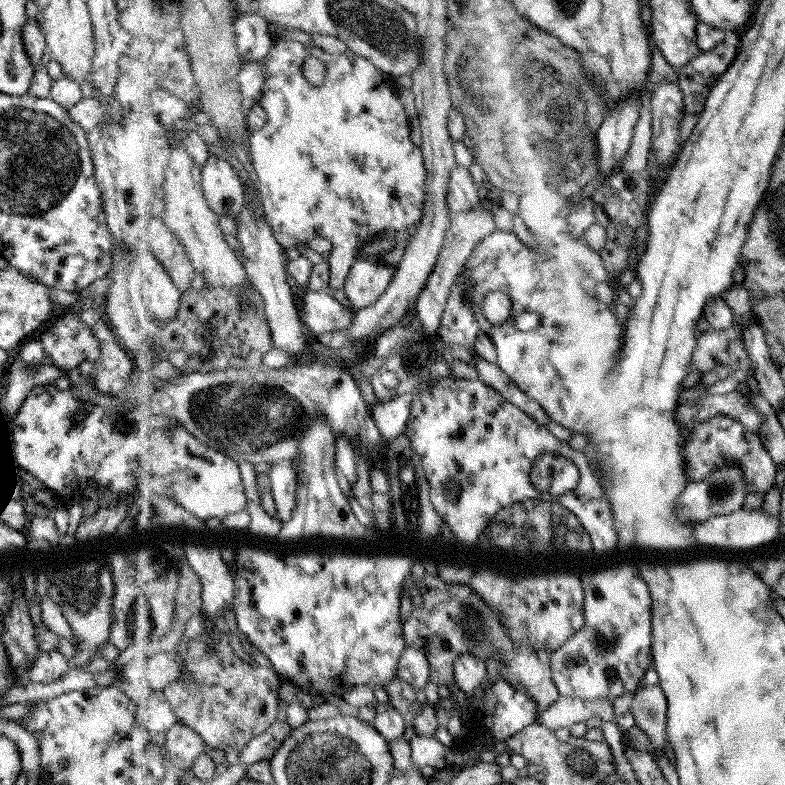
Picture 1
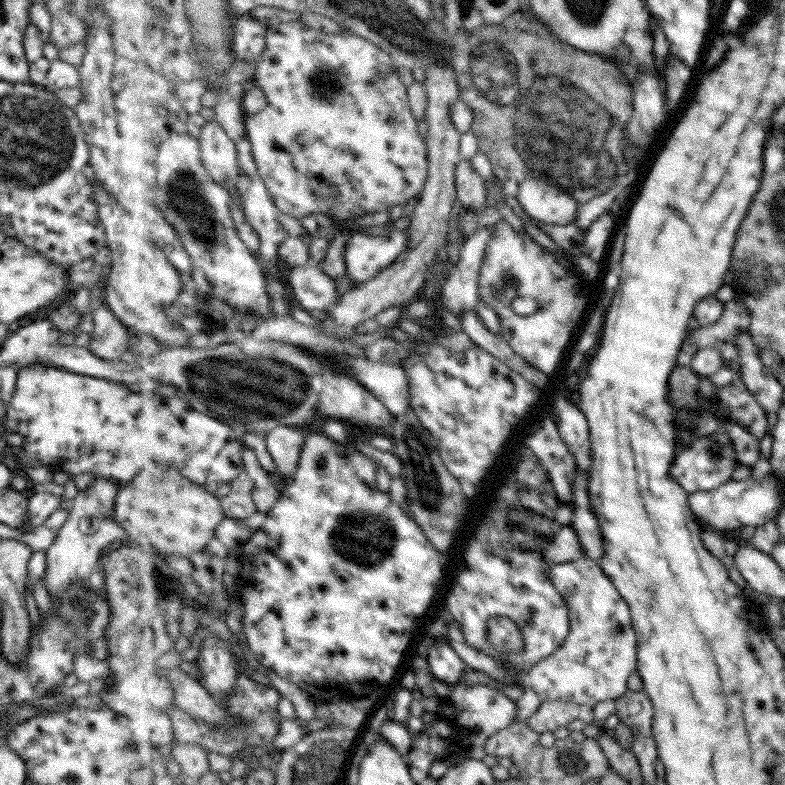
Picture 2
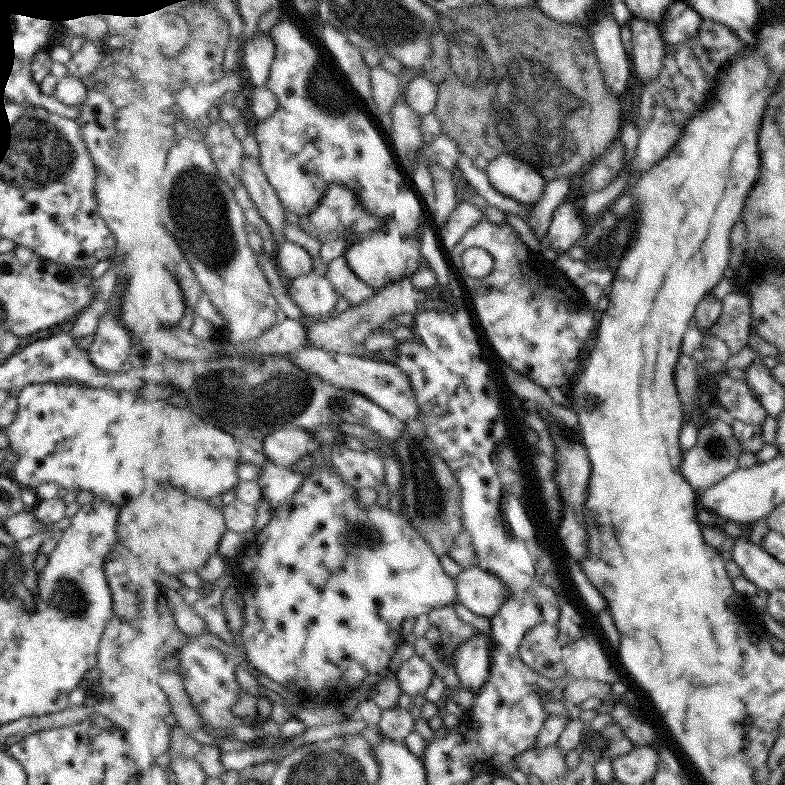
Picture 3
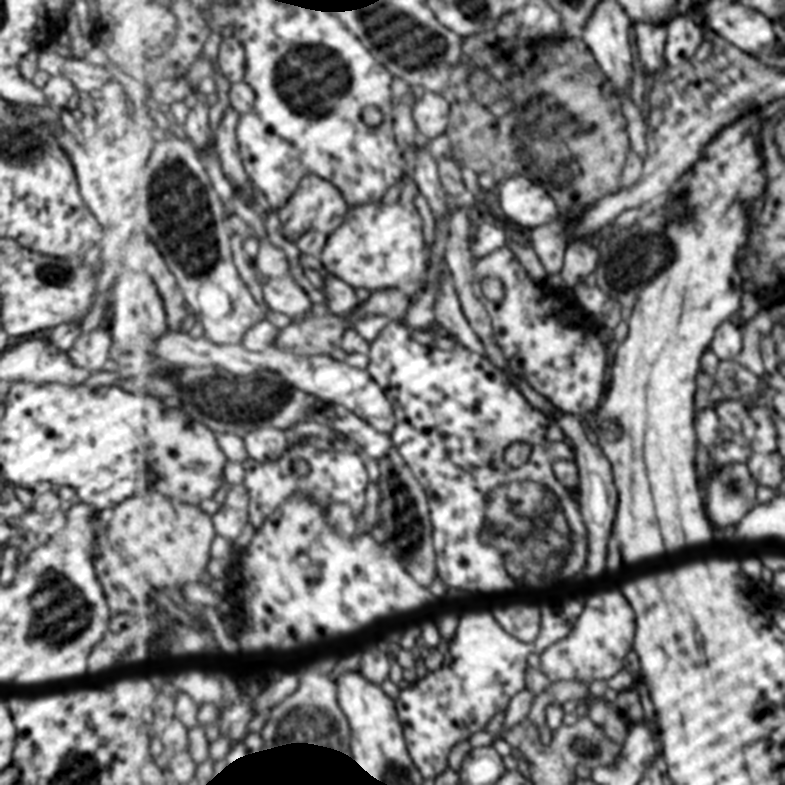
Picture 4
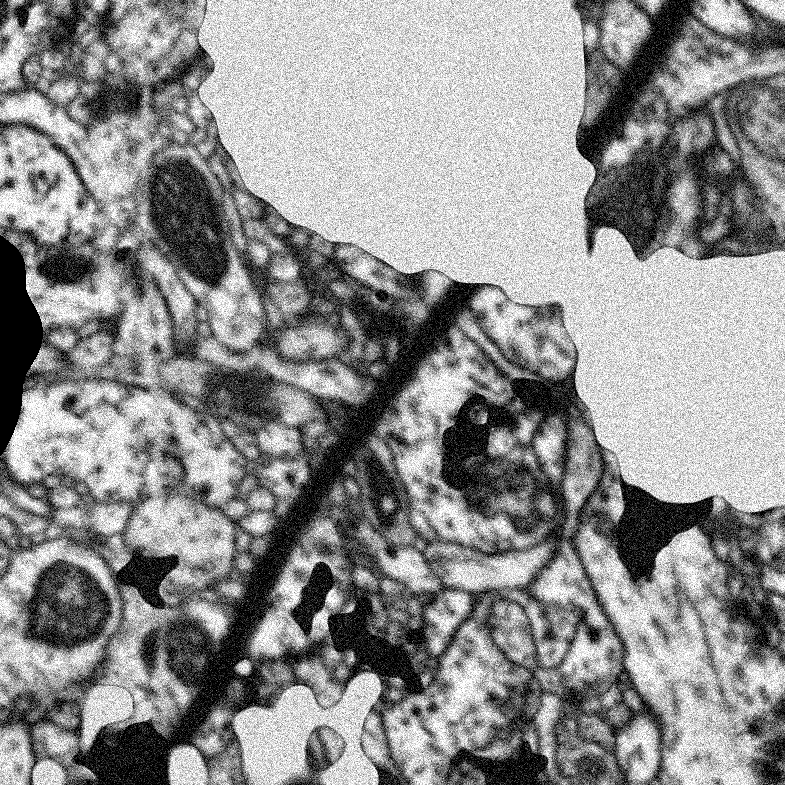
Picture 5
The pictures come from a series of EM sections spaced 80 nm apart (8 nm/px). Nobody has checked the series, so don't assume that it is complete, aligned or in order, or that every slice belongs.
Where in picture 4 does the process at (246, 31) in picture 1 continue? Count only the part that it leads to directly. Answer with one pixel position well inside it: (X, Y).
(232, 61)

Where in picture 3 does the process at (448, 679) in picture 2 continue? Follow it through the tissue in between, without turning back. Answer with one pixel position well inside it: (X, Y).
(472, 664)

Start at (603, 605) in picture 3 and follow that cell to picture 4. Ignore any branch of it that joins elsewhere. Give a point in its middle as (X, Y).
(606, 633)

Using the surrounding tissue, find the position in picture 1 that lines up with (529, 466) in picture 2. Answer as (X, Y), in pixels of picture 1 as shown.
(565, 530)

